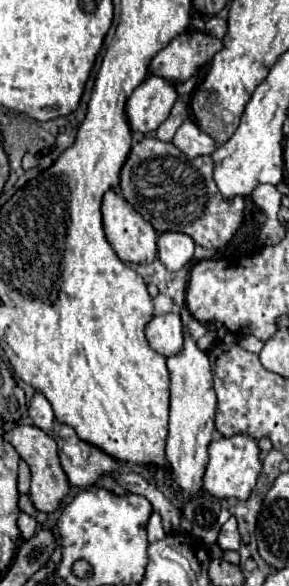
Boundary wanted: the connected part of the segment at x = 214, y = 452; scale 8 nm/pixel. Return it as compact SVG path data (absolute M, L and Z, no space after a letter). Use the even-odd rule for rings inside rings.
M232 436L232 438L218 438L210 442L208 448L210 460L204 474L204 490L214 498L238 498L248 500L252 488L256 486L258 474L262 470L260 450L254 438L250 436Z

